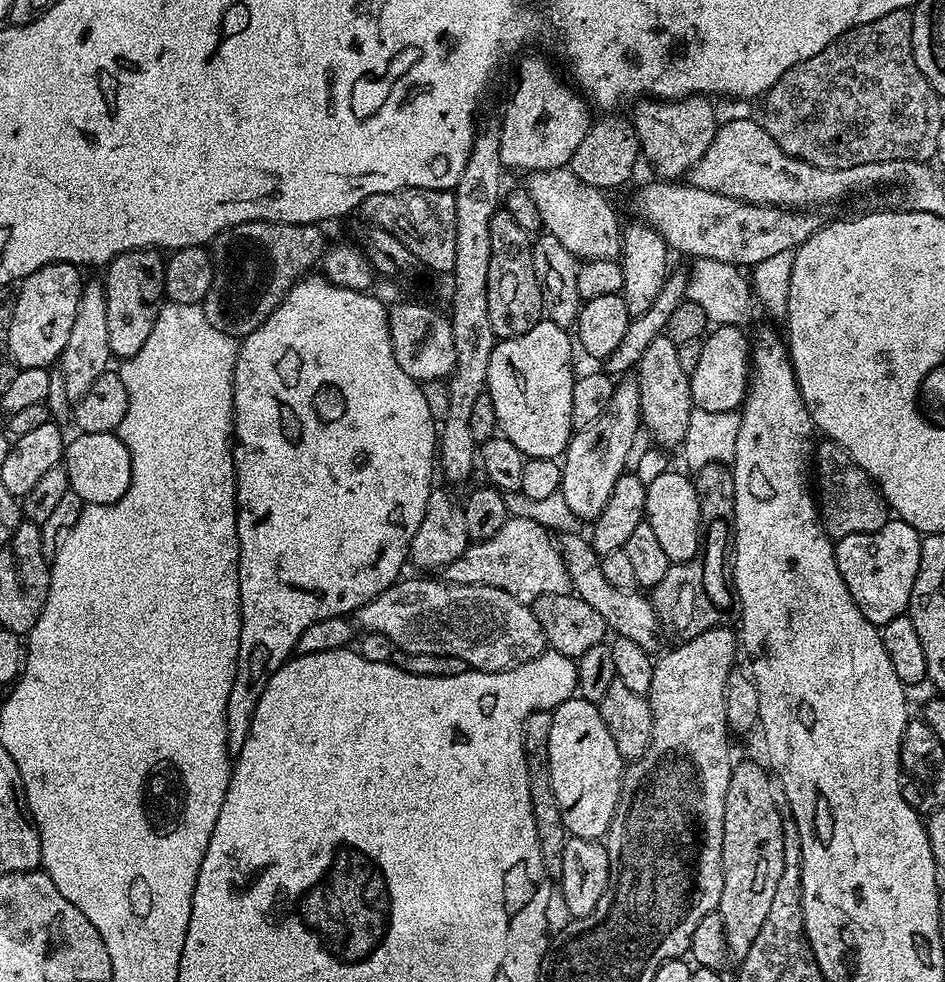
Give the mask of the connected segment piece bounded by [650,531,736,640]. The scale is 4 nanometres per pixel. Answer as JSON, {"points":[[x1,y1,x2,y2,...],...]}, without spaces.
{"points":[[716,532,705,533,705,542,694,559,686,563,669,565,662,581,651,589,650,599,655,608,656,616,661,627,680,636,679,639,692,639,708,629,721,627,728,619,735,617,736,602,732,598,726,606,714,602,712,594,708,592,708,582,725,582,728,580,728,561,724,552,726,544]]}

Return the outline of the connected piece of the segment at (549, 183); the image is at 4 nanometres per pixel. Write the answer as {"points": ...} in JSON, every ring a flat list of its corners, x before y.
{"points":[[568,166,531,173,527,180,530,198,537,203,538,214,542,214,543,231,558,238,570,254,581,261,614,260,621,255,622,223,603,191,580,181]]}

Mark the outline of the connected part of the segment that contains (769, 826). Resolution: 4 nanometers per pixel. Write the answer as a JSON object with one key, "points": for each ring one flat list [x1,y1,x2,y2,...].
{"points":[[752,760,737,763,726,790,726,818,722,830,724,885,718,911,726,930,728,955,736,962,744,960,750,946,754,946,754,938,758,938,758,930,762,930,762,922,766,922,766,913,774,903,774,893,778,891,778,882,782,882,784,869,785,817,773,781,761,764]]}

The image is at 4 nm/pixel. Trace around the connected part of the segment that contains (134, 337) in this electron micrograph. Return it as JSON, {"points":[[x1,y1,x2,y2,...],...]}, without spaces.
{"points":[[150,247,118,254,106,265,105,272,108,273,102,277,102,283,106,294,106,323,113,357,131,358,138,354,138,350,142,350,143,344,150,338,150,330,154,330,154,322,165,299,165,263,165,257]]}

